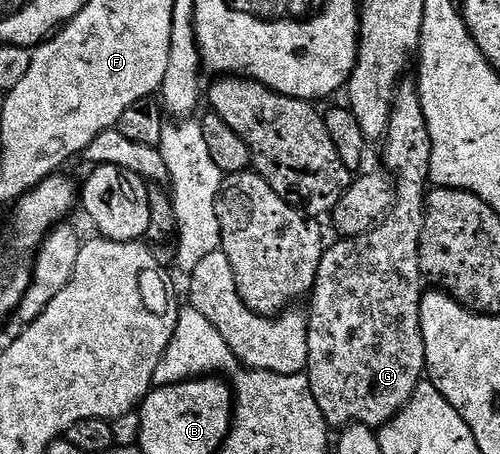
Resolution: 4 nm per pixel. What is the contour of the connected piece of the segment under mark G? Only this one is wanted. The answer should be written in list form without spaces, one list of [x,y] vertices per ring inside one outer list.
[[[403,87],[399,91],[398,99],[394,103],[394,114],[390,119],[390,126],[384,137],[386,143],[386,165],[385,171],[392,174],[392,179],[396,185],[394,194],[394,209],[391,210],[389,218],[376,230],[372,230],[366,236],[351,236],[349,238],[339,239],[339,244],[331,243],[326,249],[320,262],[318,278],[314,283],[314,291],[310,308],[308,307],[308,366],[305,375],[310,377],[312,392],[316,402],[320,406],[320,412],[323,414],[329,427],[334,430],[341,430],[352,424],[363,424],[375,430],[381,429],[390,423],[397,416],[398,412],[412,398],[412,394],[417,390],[418,385],[423,383],[424,373],[426,370],[426,355],[424,354],[424,338],[420,330],[420,302],[424,295],[424,277],[422,267],[420,266],[420,234],[424,226],[426,217],[426,197],[428,195],[428,185],[431,183],[430,163],[432,162],[433,144],[430,141],[428,122],[425,118],[425,112],[422,109],[422,99],[419,93],[412,87]]]

